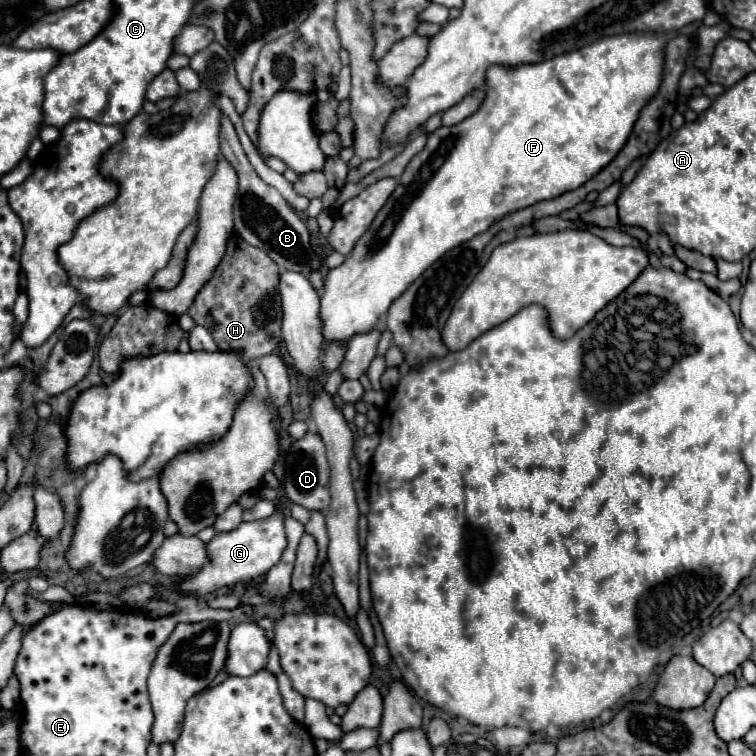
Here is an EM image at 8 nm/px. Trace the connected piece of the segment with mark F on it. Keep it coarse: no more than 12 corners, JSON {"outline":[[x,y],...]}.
{"outline":[[668,33],[492,65],[342,267],[326,341],[370,331],[496,219],[592,179]]}

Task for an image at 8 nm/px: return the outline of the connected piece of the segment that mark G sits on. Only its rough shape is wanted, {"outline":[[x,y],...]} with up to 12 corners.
{"outline":[[284,513],[208,543],[212,563],[178,589],[206,595],[280,561]]}

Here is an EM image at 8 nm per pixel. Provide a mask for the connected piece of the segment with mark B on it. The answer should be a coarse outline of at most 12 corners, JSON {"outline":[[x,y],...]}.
{"outline":[[222,123],[222,155],[238,173],[234,229],[280,269],[322,269],[310,231],[266,185]]}

